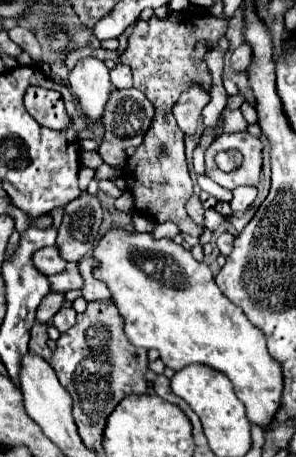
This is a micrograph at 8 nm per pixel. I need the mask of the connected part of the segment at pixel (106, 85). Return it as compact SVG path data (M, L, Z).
M95 57L81 59L69 75L69 87L79 99L79 109L89 125L101 123L105 103L113 91L109 69Z

